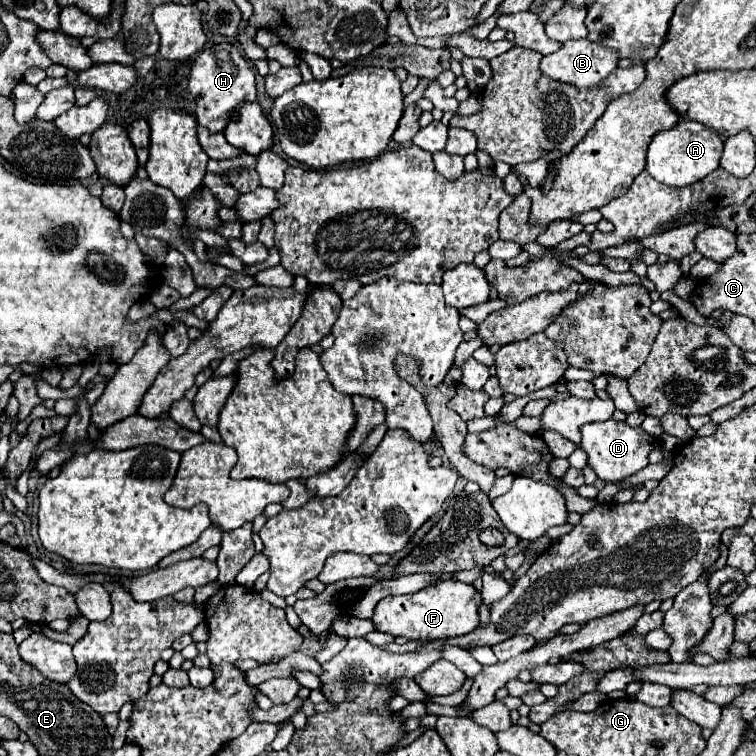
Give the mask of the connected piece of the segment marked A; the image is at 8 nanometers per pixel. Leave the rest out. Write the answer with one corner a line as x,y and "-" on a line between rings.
683,119
675,125
675,129
657,133
647,149
647,171
661,183
669,187
685,187
701,181
709,173
719,167
719,159
723,153
721,137
711,129
697,121

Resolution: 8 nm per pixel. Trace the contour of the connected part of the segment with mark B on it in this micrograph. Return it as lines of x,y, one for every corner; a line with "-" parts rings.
575,39
561,45
559,51
541,59
541,71
555,81
571,83
575,87
597,87
613,69
617,69
619,55
609,47
593,43
589,39

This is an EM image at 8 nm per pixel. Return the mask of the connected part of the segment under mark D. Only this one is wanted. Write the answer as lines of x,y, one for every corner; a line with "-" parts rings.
603,421
603,423
587,423
581,427
583,441
581,447
589,455
589,465
595,469
597,477
603,481
623,481
643,467
649,465
649,453
655,449
655,437
643,431
643,427
629,427
625,421

